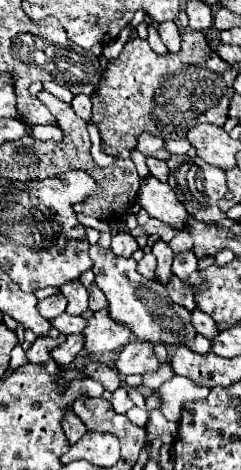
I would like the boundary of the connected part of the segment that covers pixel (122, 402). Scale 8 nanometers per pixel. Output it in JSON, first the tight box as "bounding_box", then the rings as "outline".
{"bounding_box":[111,386,133,414],"outline":[[[121,386],[121,388],[117,388],[117,390],[113,392],[111,404],[113,404],[113,410],[115,410],[117,414],[125,414],[129,408],[133,408],[133,402],[131,402],[129,396],[127,396],[127,386]]]}

